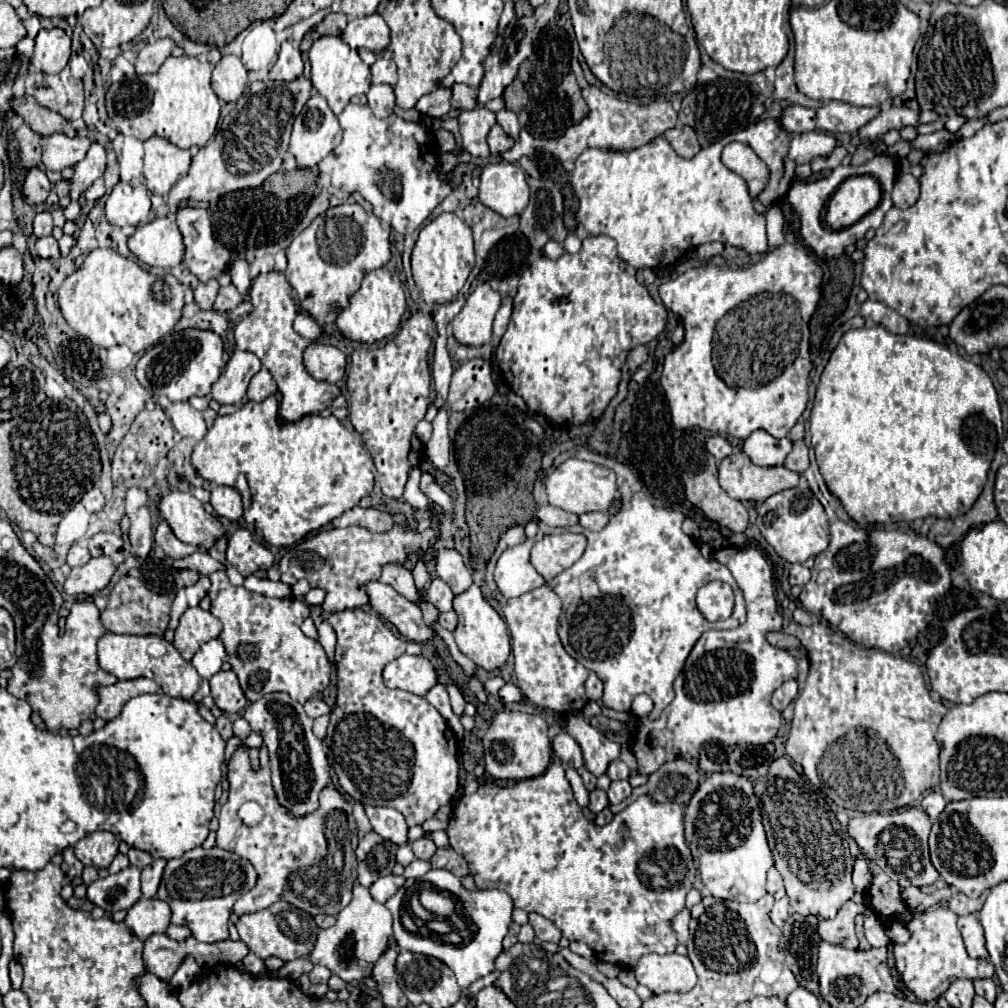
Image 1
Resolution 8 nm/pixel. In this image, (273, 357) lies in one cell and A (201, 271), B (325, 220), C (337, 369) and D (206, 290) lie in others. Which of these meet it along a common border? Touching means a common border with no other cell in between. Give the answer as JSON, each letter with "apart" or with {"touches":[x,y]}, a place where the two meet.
{"A":"apart","B":{"touches":[292,289]},"C":{"touches":[310,374]},"D":"apart"}

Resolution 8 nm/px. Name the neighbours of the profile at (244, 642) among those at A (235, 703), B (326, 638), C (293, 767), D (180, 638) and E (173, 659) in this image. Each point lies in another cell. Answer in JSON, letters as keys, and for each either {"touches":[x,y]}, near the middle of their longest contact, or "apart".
{"A":{"touches":[239,685]},"B":{"touches":[325,654]},"C":{"touches":[276,692]},"D":{"touches":[219,620]},"E":"apart"}

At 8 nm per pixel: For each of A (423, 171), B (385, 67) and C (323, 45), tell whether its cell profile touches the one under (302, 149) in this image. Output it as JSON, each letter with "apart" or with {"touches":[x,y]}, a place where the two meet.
{"A":{"touches":[331,151]},"B":"apart","C":{"touches":[326,101]}}

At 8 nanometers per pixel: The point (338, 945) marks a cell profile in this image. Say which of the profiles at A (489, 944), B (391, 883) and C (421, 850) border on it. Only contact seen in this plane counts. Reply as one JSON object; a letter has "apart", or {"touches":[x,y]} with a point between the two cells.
{"A":{"touches":[391,918]},"B":{"touches":[374,898]},"C":"apart"}

